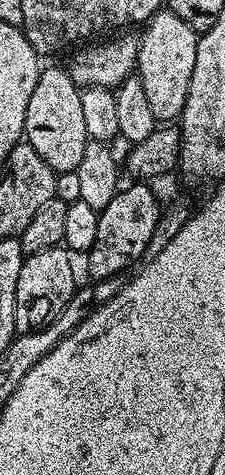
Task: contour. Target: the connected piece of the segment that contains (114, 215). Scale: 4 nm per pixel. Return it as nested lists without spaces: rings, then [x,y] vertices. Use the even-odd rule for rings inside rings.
[[[134,183],[119,188],[118,194],[100,210],[96,227],[96,243],[92,243],[90,252],[85,254],[84,261],[90,268],[91,278],[116,277],[125,274],[130,264],[138,263],[144,255],[148,241],[156,231],[157,221],[163,213],[163,206],[158,206],[158,197],[149,189],[149,184]]]

